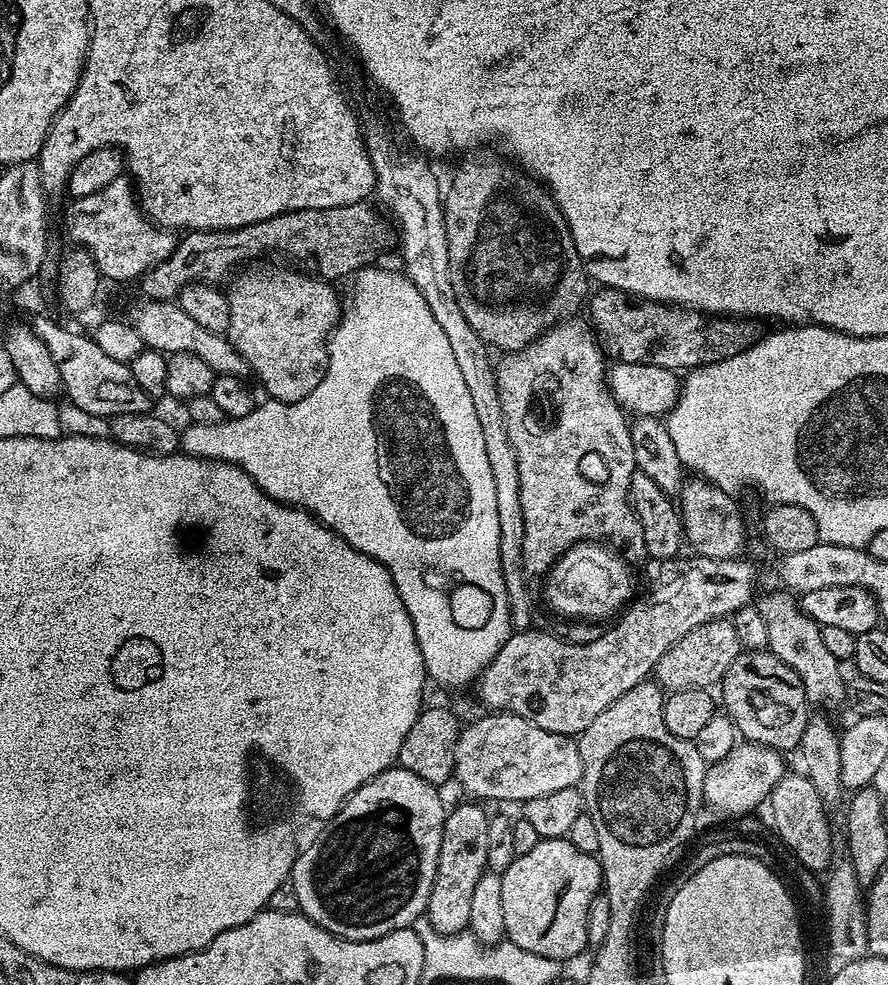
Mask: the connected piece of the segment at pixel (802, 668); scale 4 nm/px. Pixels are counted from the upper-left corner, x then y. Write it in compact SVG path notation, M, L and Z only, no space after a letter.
M787 590L772 592L758 600L758 607L762 618L766 621L768 634L767 651L772 652L798 678L804 687L804 693L808 696L809 705L822 704L826 708L832 708L835 704L845 703L846 676L840 673L841 661L830 654L830 649L822 642L820 625L814 623L803 610L800 609L800 601L793 593Z

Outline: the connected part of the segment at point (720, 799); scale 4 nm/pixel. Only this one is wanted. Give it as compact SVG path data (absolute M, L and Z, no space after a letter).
M737 742L726 754L726 758L713 763L704 774L704 799L716 812L736 816L739 812L752 812L763 805L774 790L774 786L786 774L785 757L761 744Z

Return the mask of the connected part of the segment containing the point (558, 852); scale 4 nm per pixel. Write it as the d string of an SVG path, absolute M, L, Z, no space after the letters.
M566 838L541 839L530 854L522 854L502 873L502 918L504 935L517 948L551 960L567 962L588 944L588 912L602 892L602 869L596 856L582 854Z

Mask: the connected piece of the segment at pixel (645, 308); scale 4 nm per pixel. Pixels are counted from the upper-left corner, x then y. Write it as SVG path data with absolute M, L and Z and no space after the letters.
M597 287L591 293L586 308L592 311L590 327L605 357L618 364L649 364L673 370L701 368L704 364L713 364L719 360L730 358L734 354L742 354L742 350L755 344L762 335L761 329L756 329L757 325L748 318L729 318L726 316L709 318L707 315L685 310L679 306L669 306L655 300L630 296L627 292L617 288Z

